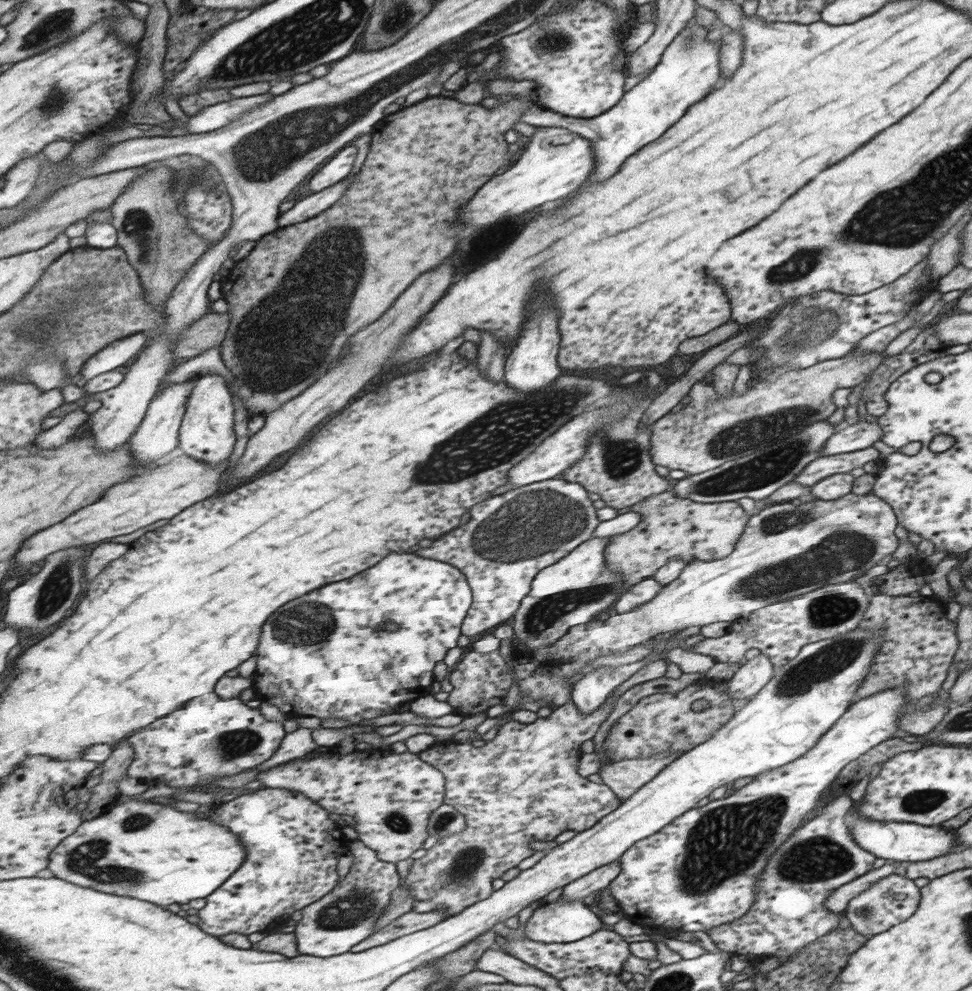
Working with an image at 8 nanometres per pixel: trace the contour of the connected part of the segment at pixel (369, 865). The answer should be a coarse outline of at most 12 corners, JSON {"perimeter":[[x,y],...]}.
{"perimeter":[[356,837],[332,895],[302,910],[301,954],[330,958],[376,932],[394,863]]}

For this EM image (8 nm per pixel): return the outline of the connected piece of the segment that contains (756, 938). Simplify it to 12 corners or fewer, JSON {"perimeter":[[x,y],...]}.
{"perimeter":[[834,798],[767,860],[751,910],[708,936],[782,964],[838,928],[824,903],[871,872]]}

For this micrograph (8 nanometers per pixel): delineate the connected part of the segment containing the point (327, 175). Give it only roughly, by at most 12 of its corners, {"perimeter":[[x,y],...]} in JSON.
{"perimeter":[[343,148],[309,182],[314,193],[346,180],[360,154]]}

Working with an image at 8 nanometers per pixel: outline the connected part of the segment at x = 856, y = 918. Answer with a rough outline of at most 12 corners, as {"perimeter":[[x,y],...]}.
{"perimeter":[[894,873],[844,912],[870,938],[908,920],[921,892]]}

